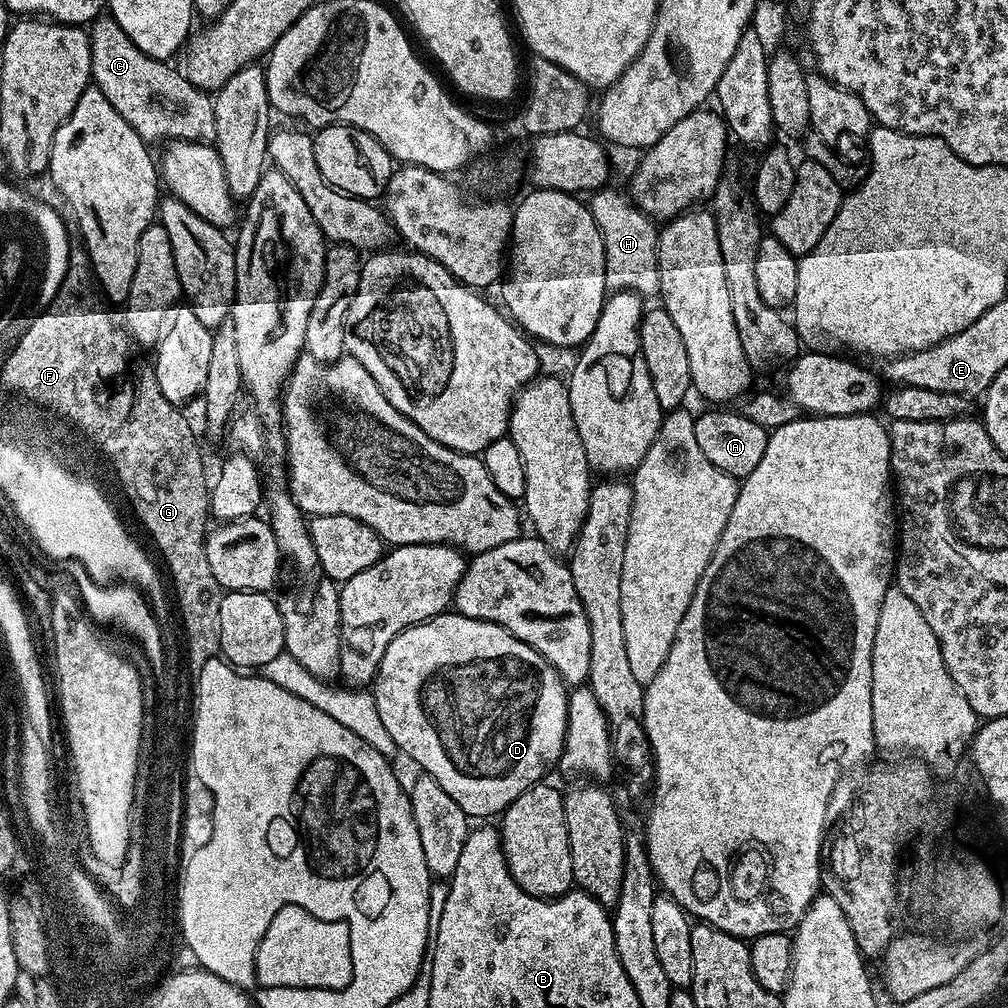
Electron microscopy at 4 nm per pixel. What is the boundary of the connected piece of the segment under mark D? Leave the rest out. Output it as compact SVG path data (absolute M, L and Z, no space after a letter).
M455 610L442 612L438 616L432 616L429 620L414 625L413 628L402 630L402 634L398 634L398 638L394 638L390 646L386 646L386 654L382 654L382 662L376 671L374 695L378 702L378 714L382 714L382 722L390 738L394 738L397 749L401 753L405 752L427 776L434 778L434 782L438 782L438 786L442 786L442 790L446 790L446 794L450 794L450 798L454 798L454 802L462 806L462 810L469 818L499 817L504 809L510 806L510 802L518 798L518 794L522 794L530 786L541 783L547 777L544 775L552 767L555 769L559 765L560 755L564 753L570 692L556 675L556 669L546 662L546 658L542 658L542 654L538 654L538 650L514 638L502 626L494 622L466 618Z

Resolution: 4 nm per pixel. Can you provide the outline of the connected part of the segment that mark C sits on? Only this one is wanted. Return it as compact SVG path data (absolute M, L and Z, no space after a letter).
M97 16L90 25L88 41L92 55L92 84L106 94L106 102L126 118L128 125L145 142L155 146L159 140L215 141L213 97L205 89L193 86L181 69L179 72L171 68L171 63L142 54L142 50L126 38L126 32L118 26L115 16Z

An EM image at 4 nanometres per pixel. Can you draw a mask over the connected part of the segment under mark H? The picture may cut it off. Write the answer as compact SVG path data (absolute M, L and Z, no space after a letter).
M605 186L591 193L592 217L602 234L606 254L606 286L609 293L637 292L641 298L655 297L660 290L660 267L656 257L658 228L651 216L632 203L631 195Z

